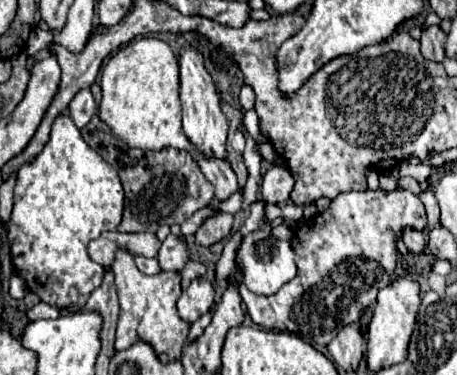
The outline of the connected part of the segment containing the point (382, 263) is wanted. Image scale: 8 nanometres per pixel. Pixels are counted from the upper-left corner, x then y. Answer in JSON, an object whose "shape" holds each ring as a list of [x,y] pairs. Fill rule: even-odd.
{"shape":[[[396,189],[396,191],[350,191],[350,193],[340,193],[336,199],[332,199],[330,207],[310,221],[306,221],[300,229],[296,229],[292,237],[292,247],[296,253],[296,265],[298,273],[292,281],[288,281],[276,295],[264,297],[264,295],[254,295],[250,293],[242,283],[236,281],[234,273],[228,277],[228,283],[236,285],[242,301],[248,307],[248,313],[254,323],[266,327],[266,329],[276,329],[276,331],[290,331],[290,333],[300,333],[304,341],[318,343],[318,345],[328,345],[340,327],[354,323],[360,319],[362,311],[376,301],[376,293],[380,285],[390,283],[390,275],[396,267],[396,243],[394,237],[400,235],[404,227],[412,227],[422,231],[426,227],[426,211],[418,195]]]}

